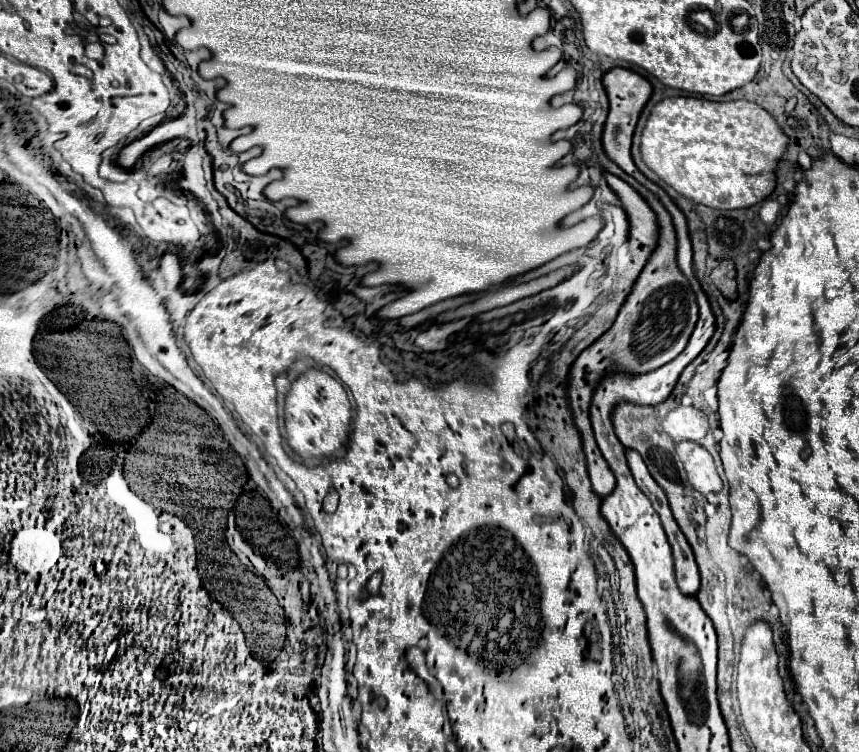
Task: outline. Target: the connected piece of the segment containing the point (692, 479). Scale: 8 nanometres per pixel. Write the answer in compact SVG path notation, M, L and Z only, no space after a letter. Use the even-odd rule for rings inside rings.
M679 441L675 445L675 449L677 449L679 459L685 465L689 483L697 491L701 491L703 495L707 495L711 491L715 491L715 493L721 491L721 487L723 487L721 477L717 475L713 457L705 447L701 447L699 443L693 443L693 441Z

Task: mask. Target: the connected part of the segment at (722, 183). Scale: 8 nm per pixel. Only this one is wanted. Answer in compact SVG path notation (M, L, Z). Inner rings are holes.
M667 97L653 107L641 135L643 163L679 195L713 209L741 209L763 201L775 189L775 165L785 147L787 137L775 119L751 101L717 103L699 97Z

